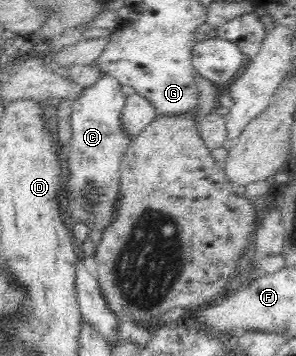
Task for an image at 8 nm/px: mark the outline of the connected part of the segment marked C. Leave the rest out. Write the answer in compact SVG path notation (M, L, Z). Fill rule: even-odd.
M100 72L100 76L83 91L83 95L71 103L71 143L68 145L68 165L70 169L69 186L69 207L72 213L73 223L84 219L89 225L95 223L96 227L101 230L111 221L113 205L119 193L118 181L120 172L120 163L123 154L127 151L131 139L122 131L120 126L120 115L126 102L127 95L121 90L122 83L111 76L109 73Z

